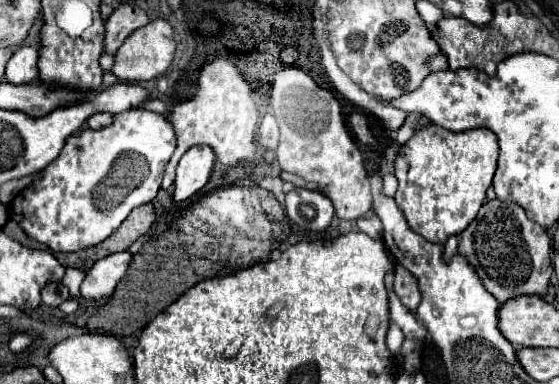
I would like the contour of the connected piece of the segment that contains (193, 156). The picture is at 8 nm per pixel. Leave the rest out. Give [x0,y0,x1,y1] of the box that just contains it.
[173,144,217,202]

